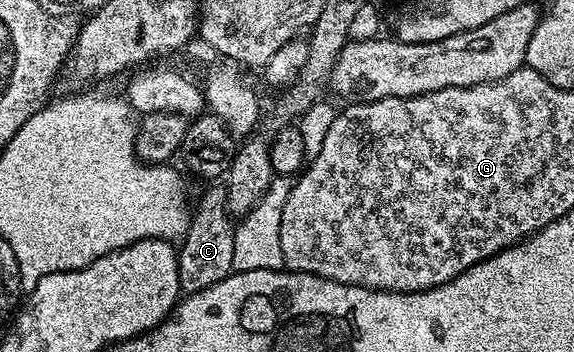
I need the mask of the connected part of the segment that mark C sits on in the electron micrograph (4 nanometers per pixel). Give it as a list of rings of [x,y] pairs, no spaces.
[[[223,186],[208,188],[211,189],[204,194],[199,209],[196,212],[194,209],[187,232],[182,236],[177,248],[179,287],[187,294],[209,290],[209,286],[217,286],[217,282],[230,276],[233,271],[234,232],[237,224],[227,210],[227,190]]]

